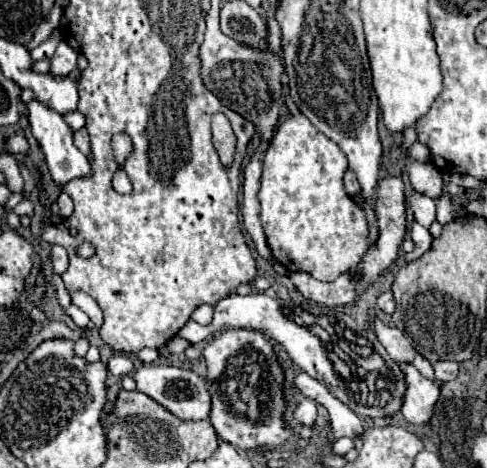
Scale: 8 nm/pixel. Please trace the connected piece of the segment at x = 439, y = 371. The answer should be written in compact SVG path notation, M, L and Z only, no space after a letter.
M439 361L433 369L435 369L435 375L441 381L451 381L451 375L455 379L457 373L459 373L459 363L455 363L455 361Z

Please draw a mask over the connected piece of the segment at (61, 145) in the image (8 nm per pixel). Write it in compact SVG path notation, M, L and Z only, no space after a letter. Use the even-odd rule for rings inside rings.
M31 99L27 103L27 119L31 125L33 137L39 141L39 145L45 151L47 165L49 165L49 171L51 171L51 177L55 179L55 183L65 185L67 181L71 181L75 177L83 177L85 173L89 173L87 157L73 145L73 129L69 129L69 125L65 125L63 117L57 111L49 109L39 99Z

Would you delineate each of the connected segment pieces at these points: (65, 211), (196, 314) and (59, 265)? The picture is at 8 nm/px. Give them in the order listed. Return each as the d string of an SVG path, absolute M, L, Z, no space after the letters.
M63 190L57 197L57 205L59 205L59 217L61 219L67 219L71 213L73 213L73 201L67 197L67 193Z
M201 305L201 307L197 307L193 311L191 319L197 321L197 323L201 323L201 325L209 325L211 323L211 317L213 317L213 311L215 311L213 305Z
M55 245L51 249L51 265L53 265L53 271L57 275L63 275L67 271L67 265L69 265L69 255L67 255L67 249L61 247L61 245Z

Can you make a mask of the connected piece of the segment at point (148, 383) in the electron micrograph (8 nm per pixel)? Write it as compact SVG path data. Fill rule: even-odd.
M143 365L139 369L133 371L131 375L135 379L135 385L141 393L153 397L157 403L165 405L165 409L169 409L173 415L181 417L181 419L205 419L209 421L209 413L211 413L211 397L209 391L205 387L205 381L193 373L193 371L185 371L179 367L167 367L167 365Z

